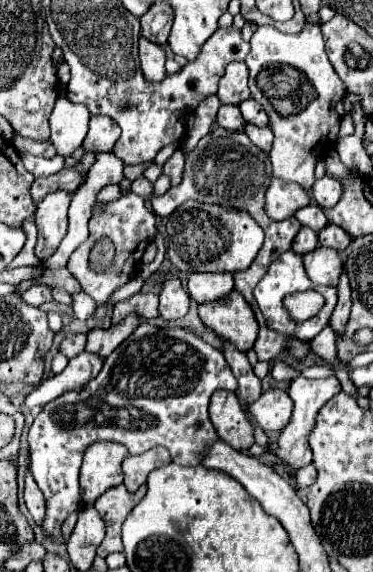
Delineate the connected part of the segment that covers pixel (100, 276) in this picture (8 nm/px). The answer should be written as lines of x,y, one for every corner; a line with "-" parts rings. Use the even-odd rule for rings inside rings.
127,194
123,198
119,198
119,204
117,202
105,202
105,212
103,214
93,214
91,220
89,220
89,238
71,254
71,260
69,260
69,272
77,278
77,282
81,284
81,288
95,300
95,310
101,308
101,306
107,306
107,314
105,318
97,318
95,312
87,316
85,324
89,330
95,330
95,328
109,328
111,326
111,312
113,312
113,302
111,302
111,296
115,290
119,290
123,284
127,284
133,274
137,274
139,270
139,264
141,264
141,258
143,258
143,252
145,248
151,244
151,240
155,238
155,216
153,212
147,210
147,204
145,204
145,198
143,196
137,196
137,194
-
101,238
109,238
115,246
115,258
113,258
113,264
109,268
91,268
89,264
89,252
93,248
93,244

